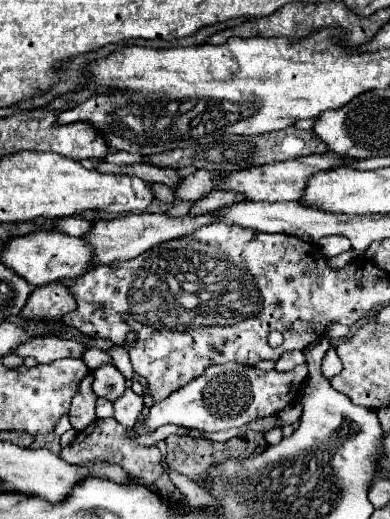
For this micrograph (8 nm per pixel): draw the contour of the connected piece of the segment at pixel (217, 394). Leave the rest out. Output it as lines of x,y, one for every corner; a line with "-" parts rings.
238,363
214,365
202,377
170,393
166,399
156,401
150,407
142,427
148,433
156,431
162,425
184,425
202,431
228,431
234,427
242,427
258,417
272,417
280,413
284,407
292,405
298,399
298,391
306,375
308,375
306,363
286,373
278,373
278,371
264,373
256,367
238,365

